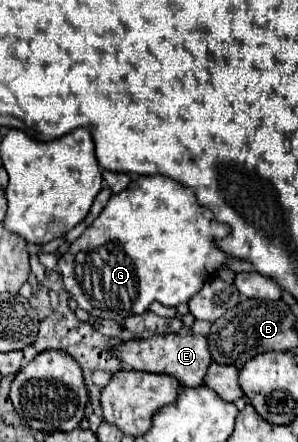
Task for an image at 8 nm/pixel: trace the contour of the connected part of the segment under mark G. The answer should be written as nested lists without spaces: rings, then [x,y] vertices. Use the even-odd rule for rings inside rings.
[[[159,174],[139,176],[129,188],[109,198],[103,212],[61,256],[59,270],[65,290],[77,300],[79,308],[95,318],[123,322],[131,314],[145,312],[155,300],[165,306],[179,306],[197,294],[205,278],[225,260],[225,252],[213,244],[213,238],[223,238],[227,234],[229,226],[217,222],[207,206],[199,206],[193,190]]]

